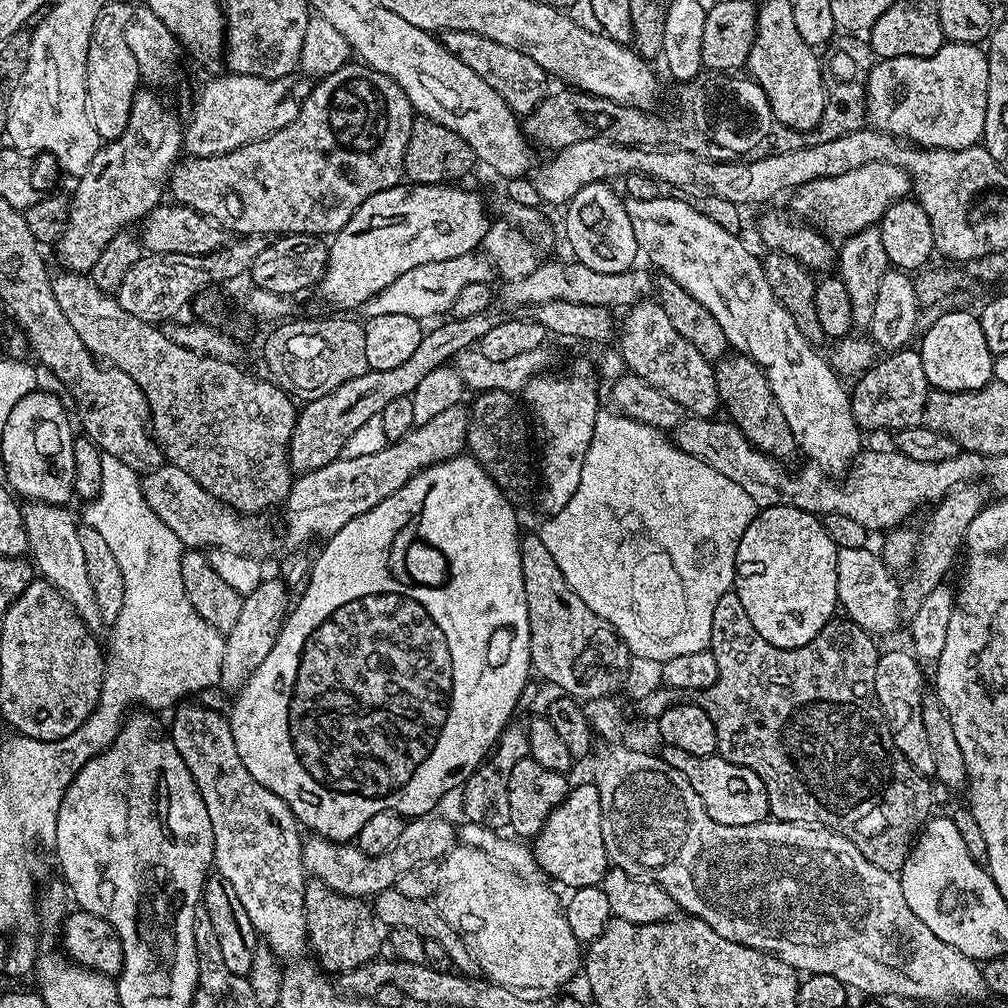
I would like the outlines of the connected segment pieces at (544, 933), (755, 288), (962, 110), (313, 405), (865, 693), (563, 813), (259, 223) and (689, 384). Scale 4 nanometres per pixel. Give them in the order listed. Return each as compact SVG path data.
M457 846L453 848L443 860L439 861L439 865L438 890L434 897L436 908L442 914L442 918L446 918L446 922L450 922L450 926L454 926L460 930L460 934L464 937L466 946L470 950L470 954L476 959L477 969L493 984L500 984L503 988L527 990L532 994L540 994L536 992L552 992L555 988L562 987L575 972L578 972L582 964L582 944L576 940L570 930L570 923L567 922L565 916L565 905L562 903L562 900L559 900L559 898L547 888L547 886L549 887L547 883L544 883L544 885L532 884L536 882L525 882L521 877L509 871L509 869L497 864L495 860L491 860L482 850L467 846Z
M661 194L646 200L625 199L624 209L630 216L630 226L634 226L636 247L659 271L669 276L686 294L690 294L710 314L714 314L718 326L722 326L722 334L726 334L729 345L739 355L749 356L758 367L764 369L770 382L770 390L774 390L774 398L778 398L778 406L782 406L782 414L786 414L786 422L790 422L790 430L796 439L797 449L809 456L811 463L823 472L837 474L847 473L854 461L861 455L860 435L862 429L852 417L852 402L849 389L844 389L845 381L841 379L835 368L827 359L819 356L817 349L794 326L794 318L786 314L786 310L774 298L774 290L770 290L770 282L766 282L764 265L761 257L755 256L739 239L737 233L722 230L722 226L710 222L710 218L698 214L687 199L676 194Z
M945 42L932 56L903 56L875 63L866 81L866 116L875 131L921 148L974 148L984 134L987 85L987 51L978 44Z
M489 310L474 314L474 318L448 318L440 323L444 322L445 324L440 324L437 328L429 327L425 331L422 342L418 342L418 350L414 350L414 355L402 362L402 366L394 366L394 370L370 370L358 378L350 378L350 382L342 382L342 386L338 386L338 390L330 394L308 400L305 408L299 409L288 447L288 463L291 464L293 473L314 472L341 459L350 434L354 434L358 426L363 426L365 422L370 422L370 418L379 416L382 410L386 410L388 403L394 402L394 398L411 396L426 374L430 374L440 365L447 365L464 349L479 345L480 340L486 338L490 330L494 330L498 316L495 311Z
M733 590L722 594L722 598L718 598L718 606L714 606L710 650L720 662L720 676L714 682L714 686L695 693L694 702L699 708L706 710L706 714L710 714L710 722L714 722L718 755L738 766L754 770L754 774L758 774L758 778L764 780L768 795L768 811L775 819L799 824L819 824L822 828L834 830L850 838L850 842L854 842L854 846L858 846L858 850L862 850L862 854L867 860L874 862L874 866L882 866L882 870L887 872L899 873L900 867L912 852L912 845L920 829L933 815L932 788L928 785L929 777L916 772L914 766L906 762L902 750L894 746L894 738L890 734L884 711L878 702L878 694L874 690L874 674L878 674L881 653L881 649L876 648L876 644L877 641L873 637L862 631L847 616L840 614L828 620L826 626L822 626L820 633L806 646L779 648L766 642L766 638L762 638L762 634L754 630L754 622L750 622L750 614L746 614L745 608L742 607L742 598L738 598L738 594Z
M595 783L580 784L577 788L575 785L569 791L563 802L552 811L550 818L546 818L542 830L534 837L531 849L533 856L536 857L537 869L541 873L545 872L549 876L549 878L547 877L549 881L557 880L558 883L565 884L568 890L603 885L604 876L610 867L610 861L606 842L602 842L602 802Z
M363 62L349 63L317 84L299 105L297 117L284 129L221 156L181 159L170 173L171 199L214 218L224 227L225 233L237 237L328 238L342 230L371 195L401 183L414 111L406 94L390 77Z
M645 298L631 305L623 316L624 329L618 332L618 351L624 359L625 369L630 370L631 375L650 382L650 386L662 390L662 394L674 398L674 402L684 407L685 413L705 418L715 417L721 402L713 365L705 356L698 354L698 350L694 350L694 346L686 342L678 330L674 330L660 303Z

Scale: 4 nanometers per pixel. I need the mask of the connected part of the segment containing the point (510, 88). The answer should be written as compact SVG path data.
M445 31L442 41L445 47L460 58L466 66L470 66L483 82L493 87L517 114L533 112L543 102L549 91L548 73L542 66L538 66L538 62L534 62L534 58L530 58L524 52L519 52L516 48L502 46L490 38L473 32Z

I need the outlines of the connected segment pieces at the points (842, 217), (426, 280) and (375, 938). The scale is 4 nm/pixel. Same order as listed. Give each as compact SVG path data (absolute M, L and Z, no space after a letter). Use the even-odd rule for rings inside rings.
M870 160L854 170L800 184L792 193L790 206L797 219L820 227L829 237L847 238L875 227L894 201L909 197L912 177L904 168L884 160Z
M475 251L462 254L458 258L446 261L432 261L418 266L396 278L394 282L378 291L363 304L362 312L367 318L378 318L380 314L410 314L410 318L427 322L431 316L443 317L451 313L454 298L462 291L462 286L471 284L488 284L494 276L494 268L483 255Z
M309 879L304 885L304 909L308 919L308 942L313 953L324 959L325 969L333 968L337 974L349 972L352 968L377 959L380 952L380 931L373 905L367 899L358 896L343 896L340 892L330 890L321 880Z

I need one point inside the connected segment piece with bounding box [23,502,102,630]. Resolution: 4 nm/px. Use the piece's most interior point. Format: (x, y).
(53, 536)

